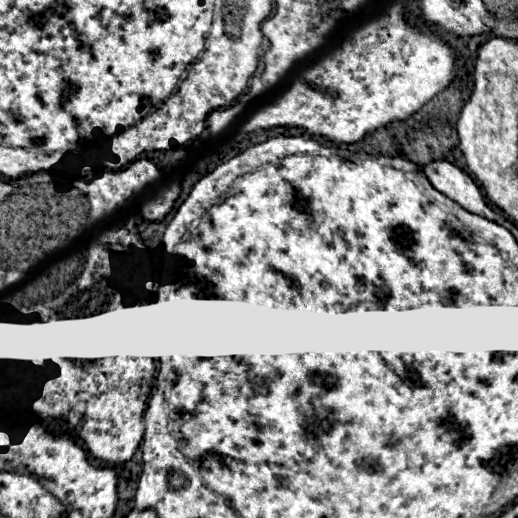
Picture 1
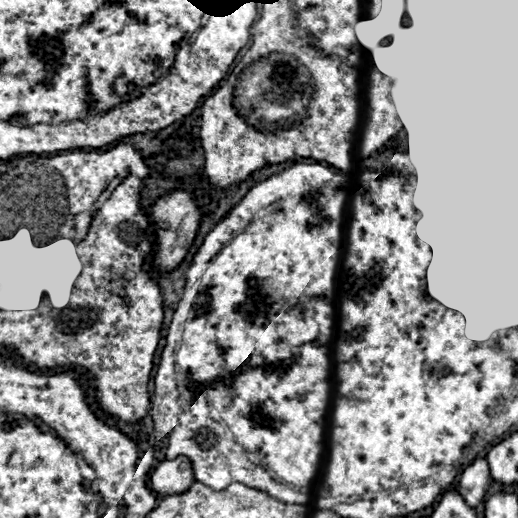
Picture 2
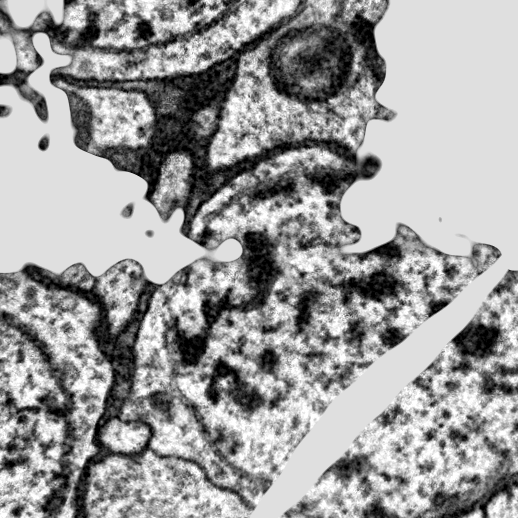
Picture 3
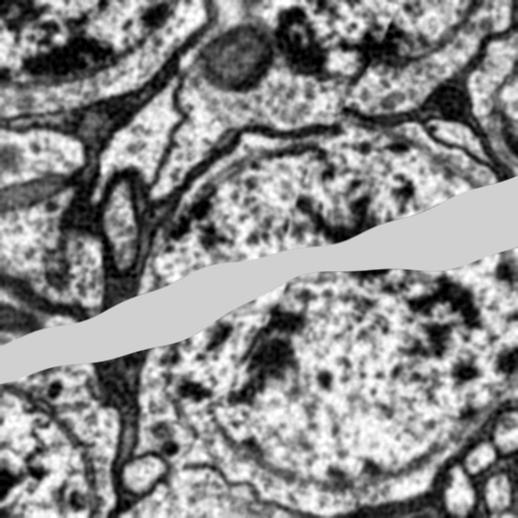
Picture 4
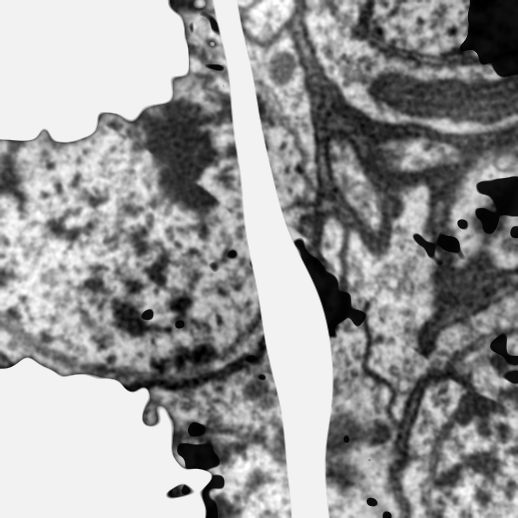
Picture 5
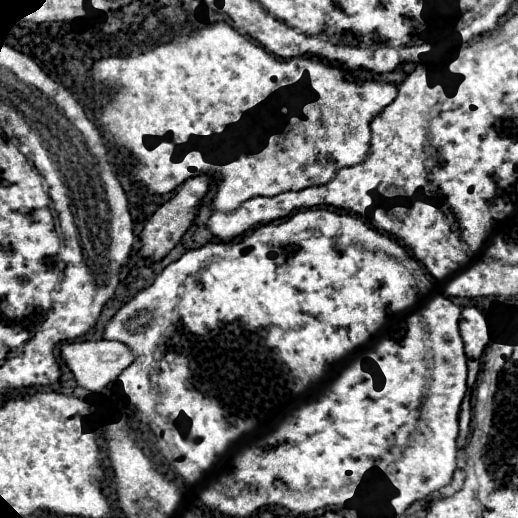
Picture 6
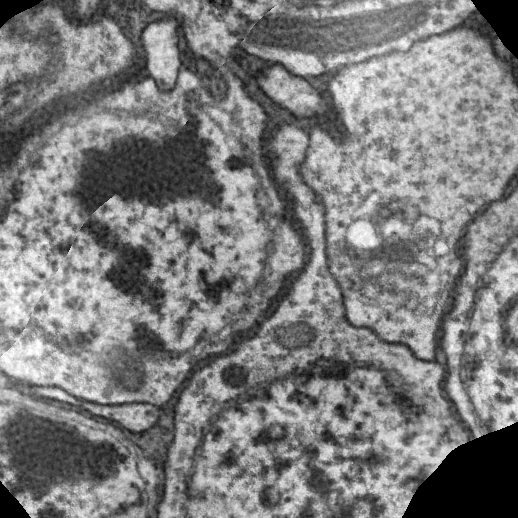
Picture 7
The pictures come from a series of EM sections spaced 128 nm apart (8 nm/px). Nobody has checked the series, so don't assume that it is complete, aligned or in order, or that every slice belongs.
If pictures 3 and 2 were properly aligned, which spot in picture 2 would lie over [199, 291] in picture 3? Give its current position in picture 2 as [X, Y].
[208, 342]

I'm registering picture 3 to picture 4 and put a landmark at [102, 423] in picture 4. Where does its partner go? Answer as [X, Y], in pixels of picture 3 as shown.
[101, 372]

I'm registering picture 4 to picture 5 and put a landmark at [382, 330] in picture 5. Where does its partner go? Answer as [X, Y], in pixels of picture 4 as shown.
[169, 145]

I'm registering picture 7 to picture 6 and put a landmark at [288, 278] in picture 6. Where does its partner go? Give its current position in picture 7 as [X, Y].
[243, 220]

